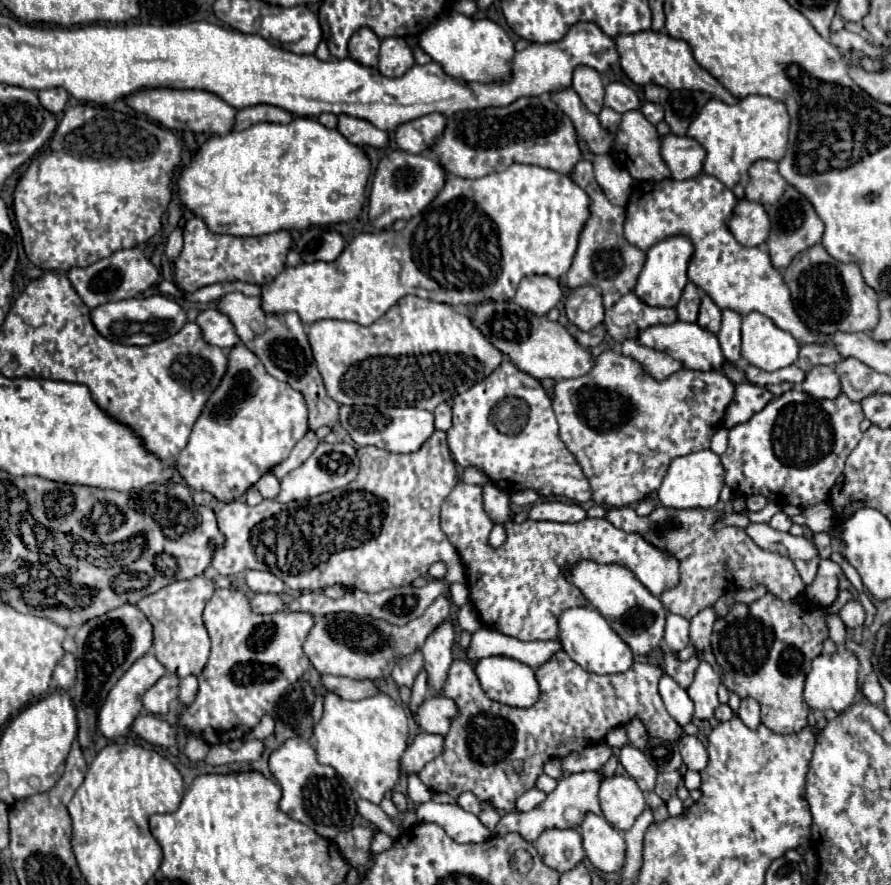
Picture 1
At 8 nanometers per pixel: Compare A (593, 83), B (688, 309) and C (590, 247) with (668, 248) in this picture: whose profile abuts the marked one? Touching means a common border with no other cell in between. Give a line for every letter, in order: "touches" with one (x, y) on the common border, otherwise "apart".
A: apart
B: touches (681, 294)
C: touches (640, 271)

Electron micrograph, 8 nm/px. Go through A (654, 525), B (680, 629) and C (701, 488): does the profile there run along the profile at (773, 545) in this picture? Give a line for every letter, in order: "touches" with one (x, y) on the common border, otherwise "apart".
A: touches (778, 553)
B: apart
C: apart

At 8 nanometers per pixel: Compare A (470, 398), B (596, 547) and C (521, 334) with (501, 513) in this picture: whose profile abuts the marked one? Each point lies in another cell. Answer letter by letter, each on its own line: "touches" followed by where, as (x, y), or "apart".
A: touches (499, 487)
B: touches (484, 507)
C: apart

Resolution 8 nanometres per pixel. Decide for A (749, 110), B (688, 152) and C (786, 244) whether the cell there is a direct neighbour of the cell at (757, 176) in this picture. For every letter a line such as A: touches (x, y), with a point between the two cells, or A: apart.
A: touches (749, 168)
B: apart
C: touches (779, 198)

